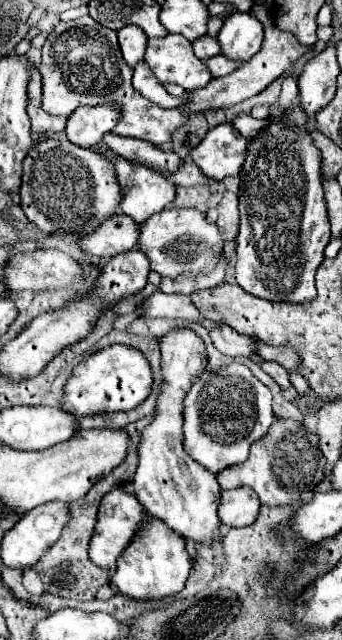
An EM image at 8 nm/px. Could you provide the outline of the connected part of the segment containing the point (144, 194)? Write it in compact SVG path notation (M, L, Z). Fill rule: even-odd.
M100 142L100 146L104 146L104 152L102 156L106 160L110 160L114 164L114 170L116 170L116 178L118 178L118 184L120 184L120 190L122 190L122 202L120 202L120 210L130 216L134 222L142 224L148 216L164 210L164 208L170 208L168 204L172 204L174 200L174 184L170 180L166 180L162 174L154 172L154 170L148 170L140 164L132 164L130 160L124 160L116 154L110 152L110 148Z

